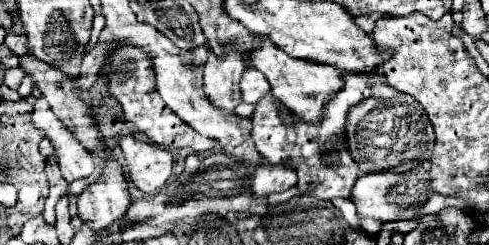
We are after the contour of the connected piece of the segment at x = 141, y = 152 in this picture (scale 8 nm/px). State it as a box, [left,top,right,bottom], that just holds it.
[122,137,172,193]

